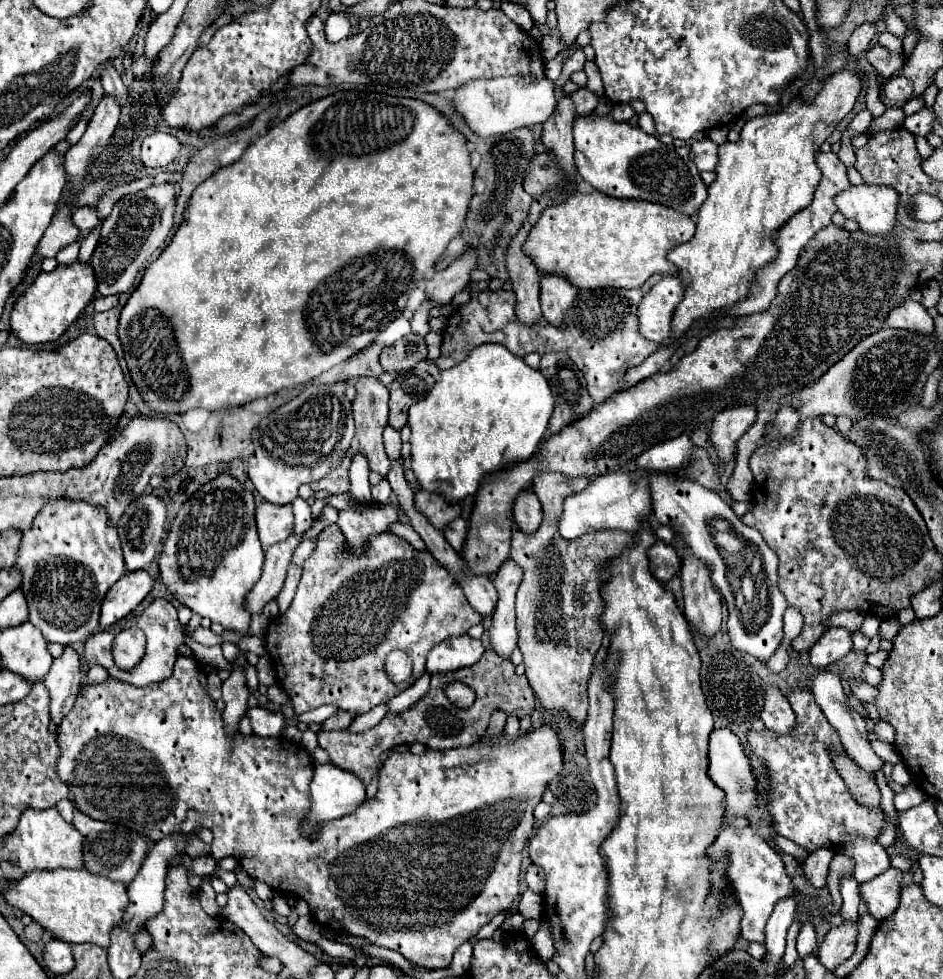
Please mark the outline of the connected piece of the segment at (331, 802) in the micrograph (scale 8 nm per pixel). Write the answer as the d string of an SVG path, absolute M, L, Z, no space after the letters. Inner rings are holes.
M332 762L316 764L310 792L312 812L304 822L306 830L314 830L320 822L350 814L366 800L364 782L356 774L350 774Z

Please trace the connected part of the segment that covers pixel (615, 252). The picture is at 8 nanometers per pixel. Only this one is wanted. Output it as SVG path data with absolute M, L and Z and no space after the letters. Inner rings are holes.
M594 190L590 194L576 192L568 202L550 206L538 218L538 224L530 230L528 242L524 244L524 252L532 256L540 274L554 272L564 274L576 288L640 288L652 274L674 276L678 268L666 260L666 254L694 236L696 222L694 216L686 216L674 208L662 206L658 202L648 200L624 200L612 198Z

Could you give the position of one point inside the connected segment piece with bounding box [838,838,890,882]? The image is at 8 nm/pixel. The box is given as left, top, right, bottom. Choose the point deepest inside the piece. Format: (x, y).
(871, 859)

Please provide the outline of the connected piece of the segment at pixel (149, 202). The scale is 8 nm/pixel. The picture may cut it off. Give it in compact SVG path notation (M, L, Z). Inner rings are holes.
M174 182L150 186L142 192L124 196L112 208L112 214L100 224L100 242L92 254L92 268L98 278L98 292L102 296L130 292L140 268L146 260L164 244L172 222L176 206L176 186Z

